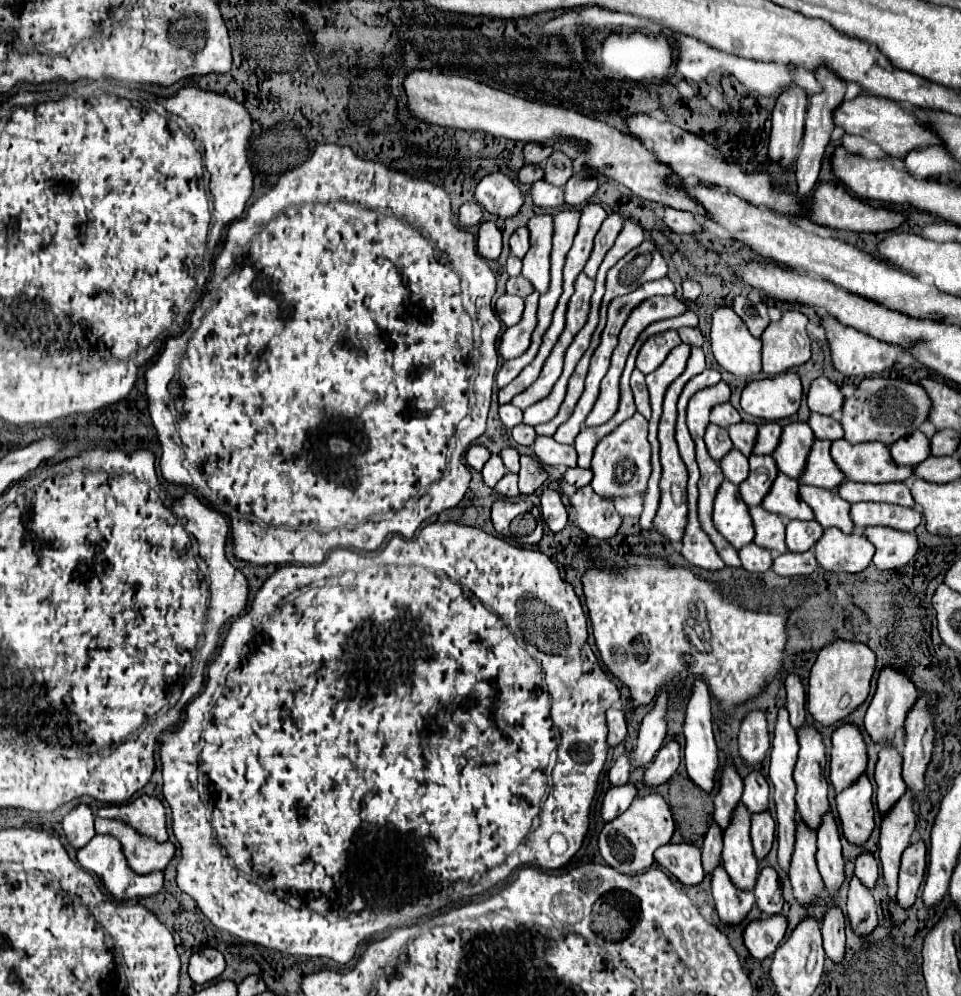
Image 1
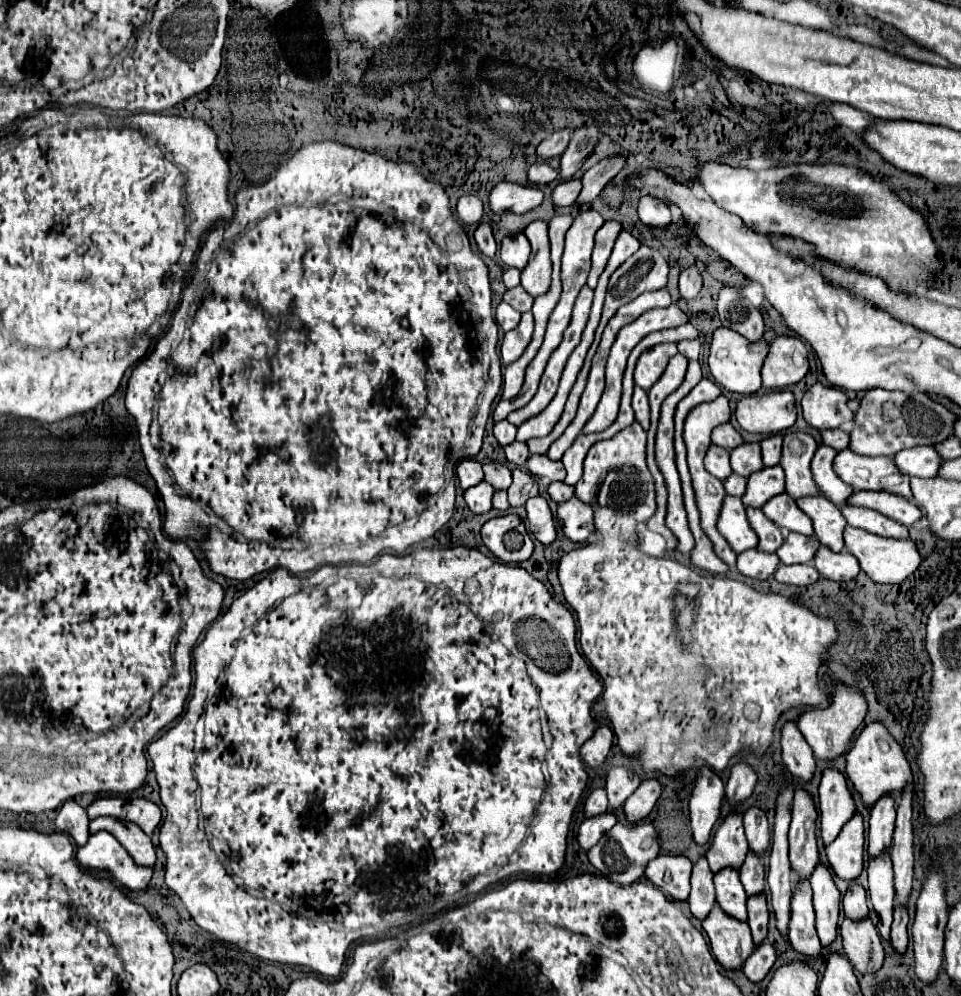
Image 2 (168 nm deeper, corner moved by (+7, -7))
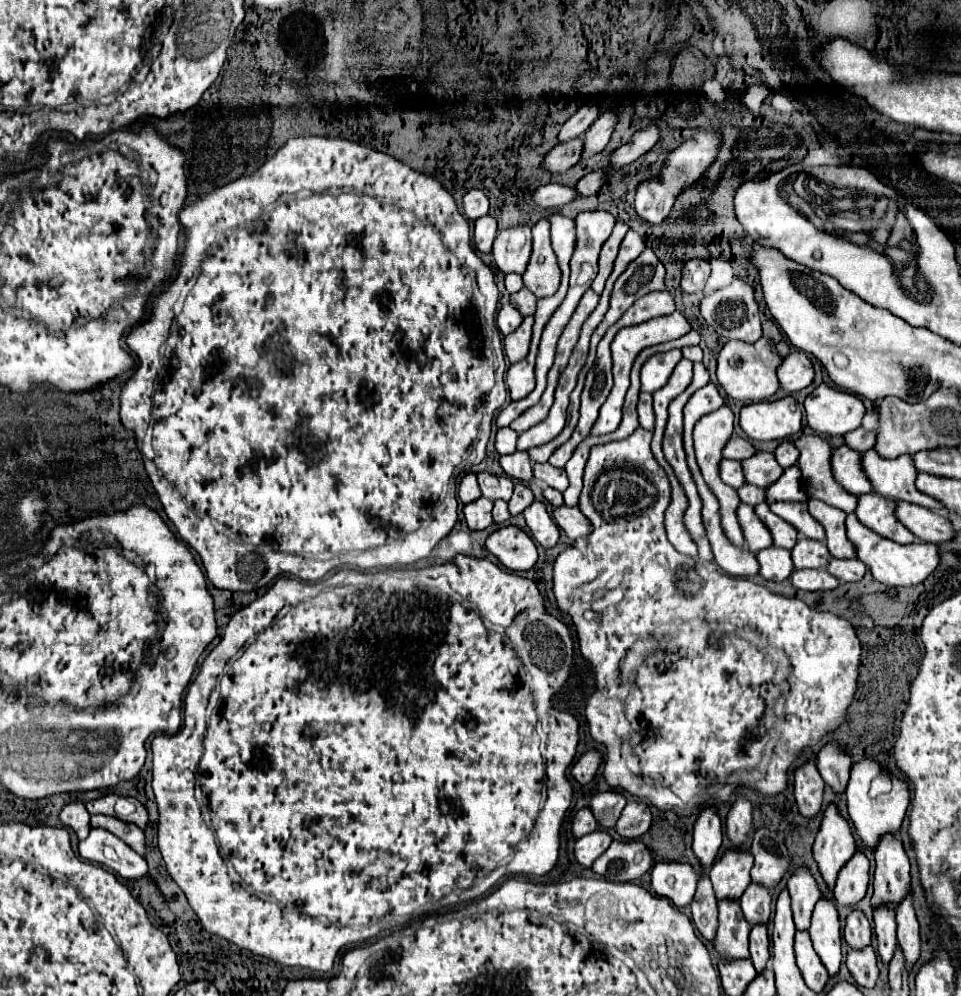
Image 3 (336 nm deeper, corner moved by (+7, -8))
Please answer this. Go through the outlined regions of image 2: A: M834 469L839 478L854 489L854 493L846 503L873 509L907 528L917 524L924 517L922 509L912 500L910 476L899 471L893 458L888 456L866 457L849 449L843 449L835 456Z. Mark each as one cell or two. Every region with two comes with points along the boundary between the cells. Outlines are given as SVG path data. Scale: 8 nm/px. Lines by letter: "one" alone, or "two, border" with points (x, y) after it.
A: two, border (854, 492), (857, 490), (884, 490), (911, 500)

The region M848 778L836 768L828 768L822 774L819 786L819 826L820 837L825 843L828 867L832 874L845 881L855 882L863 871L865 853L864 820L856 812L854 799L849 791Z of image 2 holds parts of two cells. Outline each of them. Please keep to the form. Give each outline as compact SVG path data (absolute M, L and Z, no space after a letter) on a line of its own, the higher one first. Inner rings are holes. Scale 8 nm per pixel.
M828 768L822 774L818 808L820 837L825 846L834 842L843 826L855 816L856 806L847 781L836 768Z
M856 812L840 830L837 839L827 844L828 867L832 874L845 881L855 882L863 871L865 853L864 820Z

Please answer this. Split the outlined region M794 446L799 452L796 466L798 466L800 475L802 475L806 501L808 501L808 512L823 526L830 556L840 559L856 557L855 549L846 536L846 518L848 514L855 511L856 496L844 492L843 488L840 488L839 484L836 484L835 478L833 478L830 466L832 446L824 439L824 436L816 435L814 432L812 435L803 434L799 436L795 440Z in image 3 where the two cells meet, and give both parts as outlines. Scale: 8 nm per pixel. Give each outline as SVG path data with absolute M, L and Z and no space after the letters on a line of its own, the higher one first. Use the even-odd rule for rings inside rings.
M814 432L812 435L803 434L795 440L794 446L799 452L796 466L802 475L806 501L817 499L847 514L854 513L856 496L848 495L836 484L830 466L832 446L824 436Z
M817 499L808 500L808 512L823 526L826 545L831 557L840 559L856 557L855 549L846 536L848 516L846 512Z

